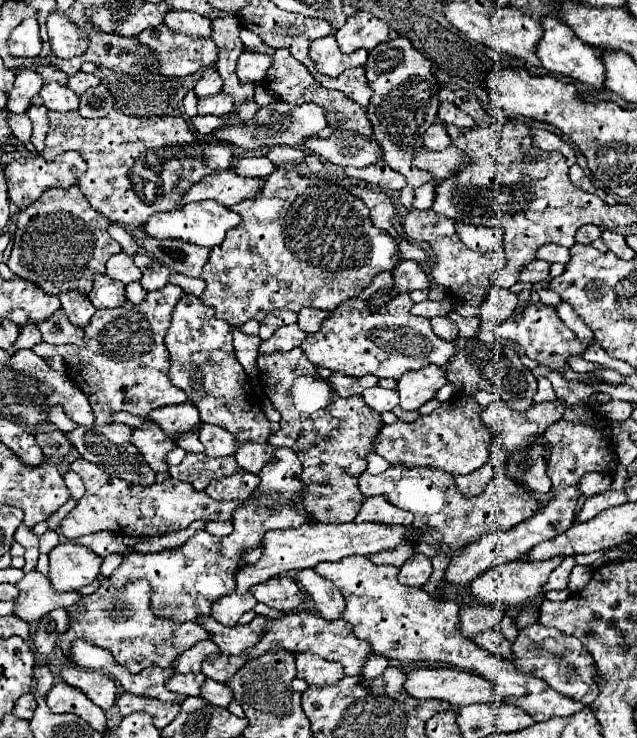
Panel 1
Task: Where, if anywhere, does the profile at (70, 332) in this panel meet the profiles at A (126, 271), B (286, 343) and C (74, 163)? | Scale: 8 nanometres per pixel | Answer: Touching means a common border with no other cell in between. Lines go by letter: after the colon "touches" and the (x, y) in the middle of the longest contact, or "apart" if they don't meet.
A: apart
B: apart
C: apart

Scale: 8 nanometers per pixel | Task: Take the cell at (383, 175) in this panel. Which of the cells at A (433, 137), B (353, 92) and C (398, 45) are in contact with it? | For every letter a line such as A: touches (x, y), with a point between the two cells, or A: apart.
A: apart
B: apart
C: touches (396, 171)

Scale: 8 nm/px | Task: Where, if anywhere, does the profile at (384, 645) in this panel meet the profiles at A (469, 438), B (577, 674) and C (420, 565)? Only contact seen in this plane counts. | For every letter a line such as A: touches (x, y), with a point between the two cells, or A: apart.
A: apart
B: touches (549, 684)
C: touches (404, 584)

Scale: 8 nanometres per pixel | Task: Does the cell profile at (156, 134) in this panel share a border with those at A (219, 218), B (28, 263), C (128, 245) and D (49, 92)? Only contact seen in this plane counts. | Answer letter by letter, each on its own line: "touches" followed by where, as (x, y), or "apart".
A: touches (163, 211)
B: touches (90, 204)
C: touches (121, 224)
D: touches (62, 111)

